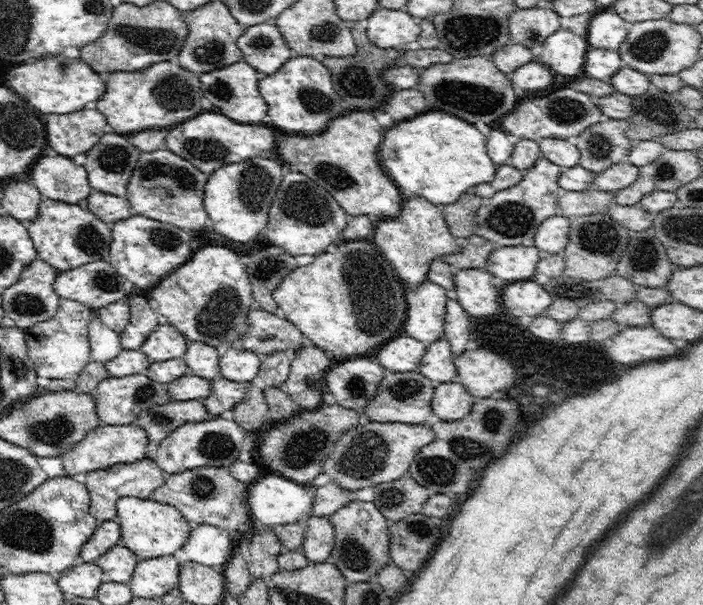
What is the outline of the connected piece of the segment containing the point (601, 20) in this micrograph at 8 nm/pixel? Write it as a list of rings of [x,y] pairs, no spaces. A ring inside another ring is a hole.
[[[609,8],[592,15],[586,39],[590,48],[618,51],[628,33],[629,25]]]

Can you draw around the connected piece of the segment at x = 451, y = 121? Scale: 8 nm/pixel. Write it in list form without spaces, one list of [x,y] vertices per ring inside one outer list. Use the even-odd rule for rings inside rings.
[[[430,112],[422,116],[414,116],[412,120],[404,120],[390,128],[380,144],[380,160],[388,170],[390,178],[398,184],[400,194],[408,196],[424,196],[432,204],[454,204],[467,190],[473,190],[477,184],[490,182],[496,174],[497,166],[488,158],[486,137],[482,136],[472,124],[450,116],[446,112]]]

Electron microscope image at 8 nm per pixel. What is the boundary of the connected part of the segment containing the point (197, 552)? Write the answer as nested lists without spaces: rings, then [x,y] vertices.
[[[199,524],[193,526],[188,540],[181,548],[190,561],[223,573],[234,546],[236,542],[228,535],[228,531],[211,524]]]

